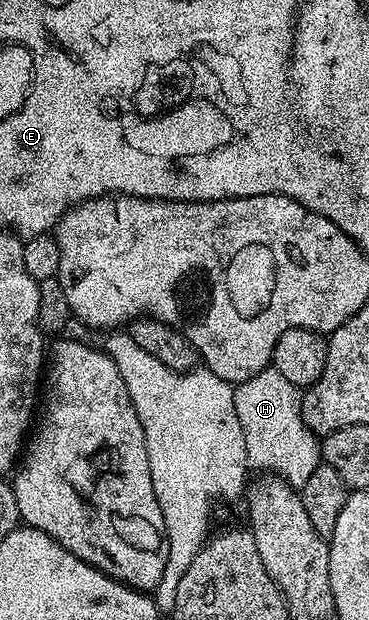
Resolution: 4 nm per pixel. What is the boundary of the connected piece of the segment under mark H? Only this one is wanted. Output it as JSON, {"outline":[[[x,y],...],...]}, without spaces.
{"outline":[[[272,367],[259,371],[251,379],[240,382],[235,389],[235,407],[247,443],[247,455],[254,470],[266,469],[291,488],[300,491],[303,483],[311,479],[321,460],[321,441],[303,423],[301,414],[302,390]]]}

